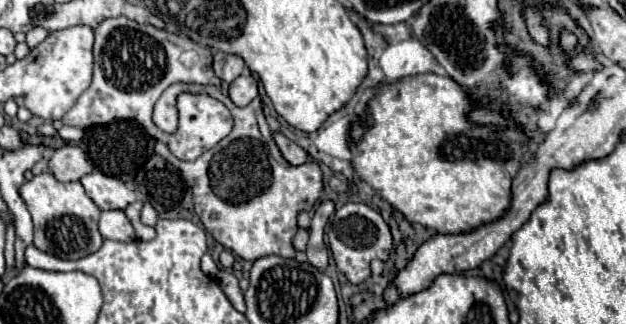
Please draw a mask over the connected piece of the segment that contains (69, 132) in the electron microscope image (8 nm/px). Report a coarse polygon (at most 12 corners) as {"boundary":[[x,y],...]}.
{"boundary":[[64,125],[57,135],[65,141],[78,142],[84,131]]}

